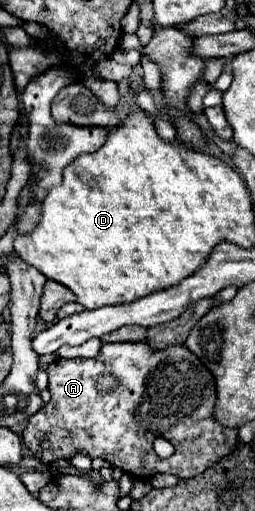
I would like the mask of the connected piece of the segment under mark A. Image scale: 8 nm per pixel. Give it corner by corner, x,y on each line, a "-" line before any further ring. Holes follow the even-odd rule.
126,342
126,344
104,344
96,358
84,360
56,360
48,366
48,390
52,394
50,402
36,412
28,426
22,432
24,444
36,454
42,444
42,452
38,460
42,464
52,464
58,458
72,458
74,452
84,450
92,458
102,456
112,466
120,470
150,478
158,472
174,474
178,478
192,478
202,474
210,462
218,462
222,456
230,454
230,450
238,442
238,428
222,426
214,418
216,408
216,382
212,372
186,348
186,346
168,346
164,350
152,350
146,342
-
104,374
112,374
116,386
112,390
98,390
98,378
-
156,436
162,436
174,444
174,454
166,460
158,458
152,450
152,442

